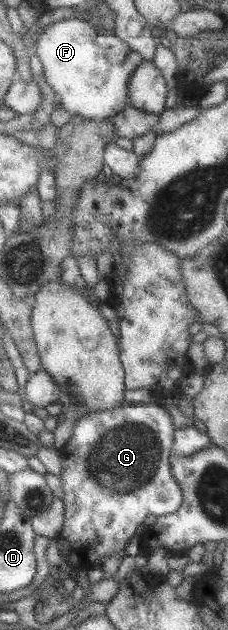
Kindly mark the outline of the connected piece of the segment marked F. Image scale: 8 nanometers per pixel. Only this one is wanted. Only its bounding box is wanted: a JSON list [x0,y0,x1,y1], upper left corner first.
[34,17,146,121]

